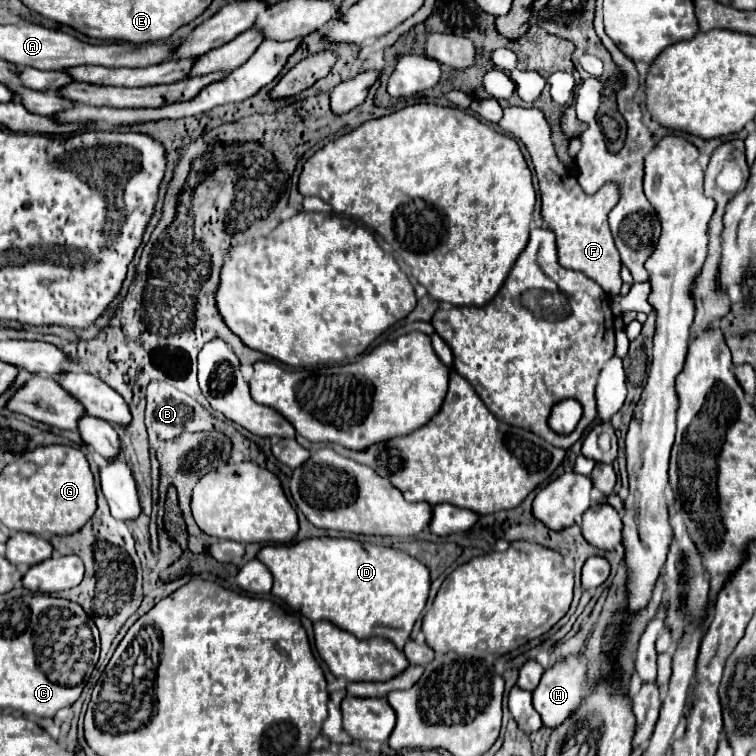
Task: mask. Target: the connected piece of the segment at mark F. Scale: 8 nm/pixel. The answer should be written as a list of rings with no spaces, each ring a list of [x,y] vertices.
[[[510,106],[504,110],[504,118],[500,120],[500,126],[506,132],[518,136],[530,152],[542,194],[542,218],[550,224],[552,232],[556,234],[558,262],[564,268],[584,272],[586,276],[596,280],[606,294],[620,296],[620,286],[622,286],[620,254],[614,246],[608,228],[608,214],[618,204],[618,188],[614,184],[606,184],[594,196],[582,192],[576,176],[568,174],[566,164],[560,162],[554,152],[554,144],[550,140],[550,126],[542,110]]]

